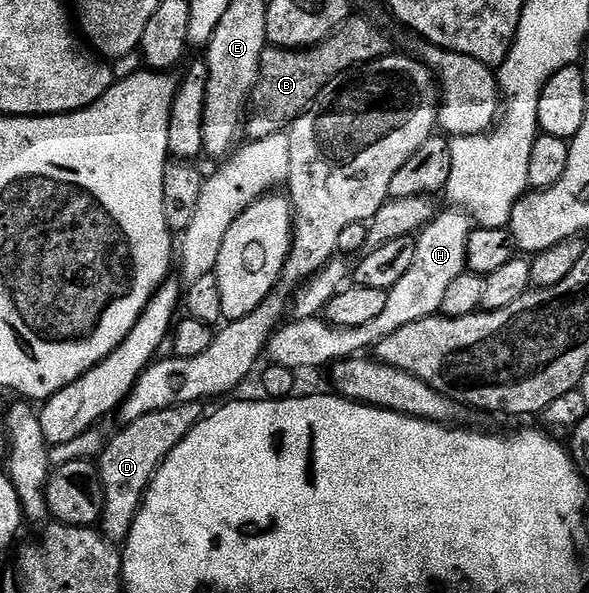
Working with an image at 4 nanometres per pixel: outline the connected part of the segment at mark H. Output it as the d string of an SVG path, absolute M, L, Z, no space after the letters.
M461 210L439 211L434 219L417 233L416 259L412 261L412 270L388 290L388 302L380 313L380 318L367 322L364 326L336 326L324 318L308 320L291 319L291 324L283 323L278 331L266 343L265 355L269 363L288 366L295 370L301 368L322 368L333 366L340 360L361 357L369 350L377 349L388 334L396 334L400 326L408 322L420 322L429 316L441 313L444 293L455 278L466 271L466 246L472 221Z

